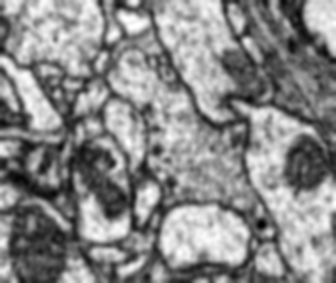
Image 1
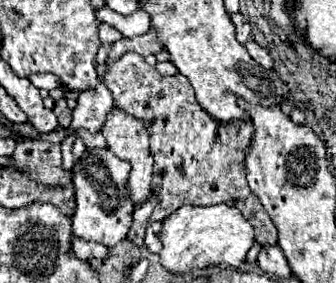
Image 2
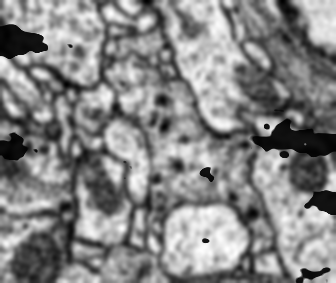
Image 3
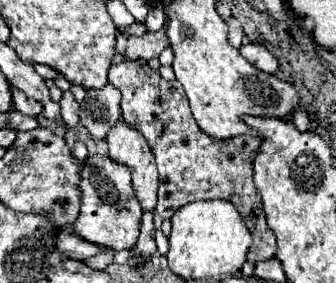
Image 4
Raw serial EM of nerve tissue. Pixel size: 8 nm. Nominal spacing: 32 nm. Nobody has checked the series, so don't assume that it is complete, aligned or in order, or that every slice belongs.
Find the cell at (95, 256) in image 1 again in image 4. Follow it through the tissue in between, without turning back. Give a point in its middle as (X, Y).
(79, 249)

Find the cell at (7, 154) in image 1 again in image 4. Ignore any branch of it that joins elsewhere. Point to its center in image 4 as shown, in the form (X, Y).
(4, 138)

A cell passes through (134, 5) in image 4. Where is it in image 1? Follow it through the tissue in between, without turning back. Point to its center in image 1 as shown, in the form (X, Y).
(127, 0)

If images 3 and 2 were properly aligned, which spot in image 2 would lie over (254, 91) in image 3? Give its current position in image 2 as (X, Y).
(256, 86)

